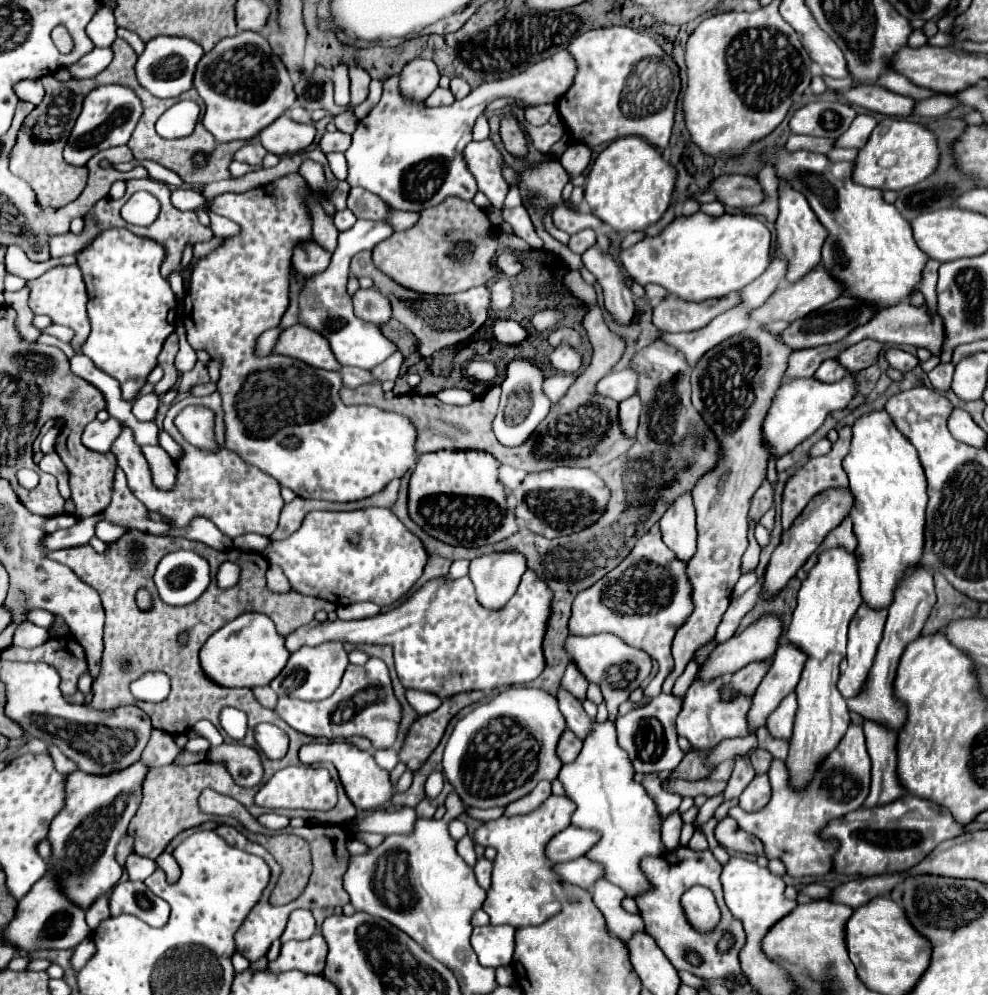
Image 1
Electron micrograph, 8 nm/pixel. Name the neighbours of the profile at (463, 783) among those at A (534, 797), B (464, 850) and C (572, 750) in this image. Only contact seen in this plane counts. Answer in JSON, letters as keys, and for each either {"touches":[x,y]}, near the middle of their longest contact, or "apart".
{"A":{"touches":[530,790]},"B":"apart","C":{"touches":[556,748]}}

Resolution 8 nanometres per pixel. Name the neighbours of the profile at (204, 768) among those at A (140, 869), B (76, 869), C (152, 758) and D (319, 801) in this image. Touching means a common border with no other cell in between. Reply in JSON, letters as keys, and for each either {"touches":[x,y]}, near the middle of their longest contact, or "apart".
{"A":{"touches":[144,856]},"B":{"touches":[140,801]},"C":{"touches":[159,766]},"D":{"touches":[254,800]}}

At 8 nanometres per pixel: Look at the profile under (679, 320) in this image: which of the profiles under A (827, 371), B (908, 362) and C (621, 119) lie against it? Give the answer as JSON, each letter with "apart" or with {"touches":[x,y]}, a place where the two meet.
{"A":"apart","B":"apart","C":"apart"}

